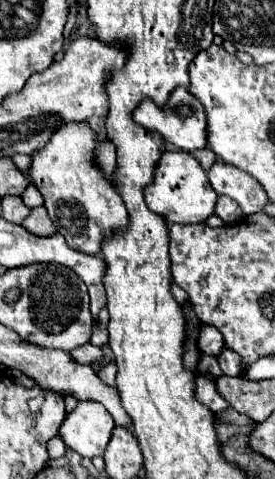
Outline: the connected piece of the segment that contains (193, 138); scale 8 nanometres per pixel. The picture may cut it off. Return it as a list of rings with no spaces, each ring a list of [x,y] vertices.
[[[177,87],[169,95],[163,107],[153,103],[153,99],[143,99],[139,107],[133,111],[133,119],[137,121],[137,125],[143,125],[147,131],[161,135],[165,143],[171,143],[183,151],[195,151],[207,147],[207,133],[205,133],[207,121],[203,105],[197,103],[197,99],[189,91],[185,91],[185,87]]]

